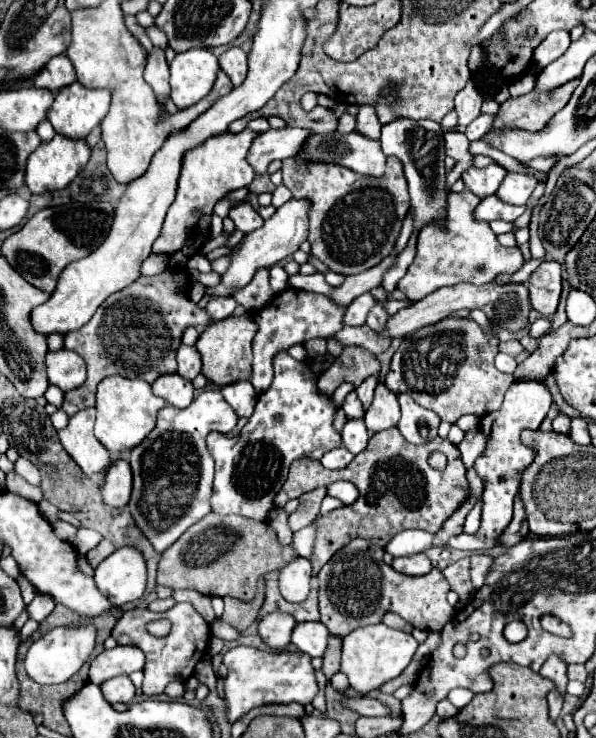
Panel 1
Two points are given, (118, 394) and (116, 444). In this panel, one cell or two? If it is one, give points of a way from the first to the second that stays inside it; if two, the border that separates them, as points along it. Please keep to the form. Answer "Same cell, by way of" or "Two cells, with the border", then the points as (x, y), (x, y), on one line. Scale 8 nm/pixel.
Same cell, by way of (111, 419)

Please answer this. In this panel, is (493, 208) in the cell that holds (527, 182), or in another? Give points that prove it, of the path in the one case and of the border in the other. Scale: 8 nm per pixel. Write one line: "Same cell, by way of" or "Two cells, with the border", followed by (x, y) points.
Two cells, with the border (494, 194), (498, 199), (500, 199), (500, 201), (503, 201), (504, 203), (509, 203), (510, 205), (517, 206), (526, 206)

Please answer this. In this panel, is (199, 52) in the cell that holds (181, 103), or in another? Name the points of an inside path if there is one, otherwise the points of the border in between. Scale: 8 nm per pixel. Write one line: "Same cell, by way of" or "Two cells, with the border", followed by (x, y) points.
Same cell, by way of (191, 78)

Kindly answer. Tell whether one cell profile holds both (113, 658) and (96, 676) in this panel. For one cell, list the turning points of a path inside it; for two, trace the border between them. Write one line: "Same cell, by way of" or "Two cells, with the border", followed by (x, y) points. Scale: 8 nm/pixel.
Same cell, by way of (104, 665)

